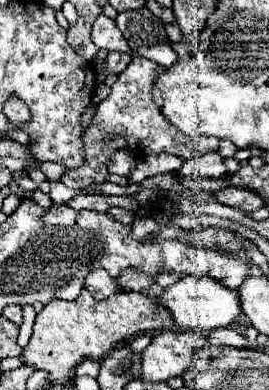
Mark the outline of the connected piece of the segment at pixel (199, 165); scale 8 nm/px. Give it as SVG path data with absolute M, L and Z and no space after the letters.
M208 152L200 158L188 160L178 170L184 178L196 178L196 180L218 180L226 176L226 168L222 164L222 156L218 152Z

